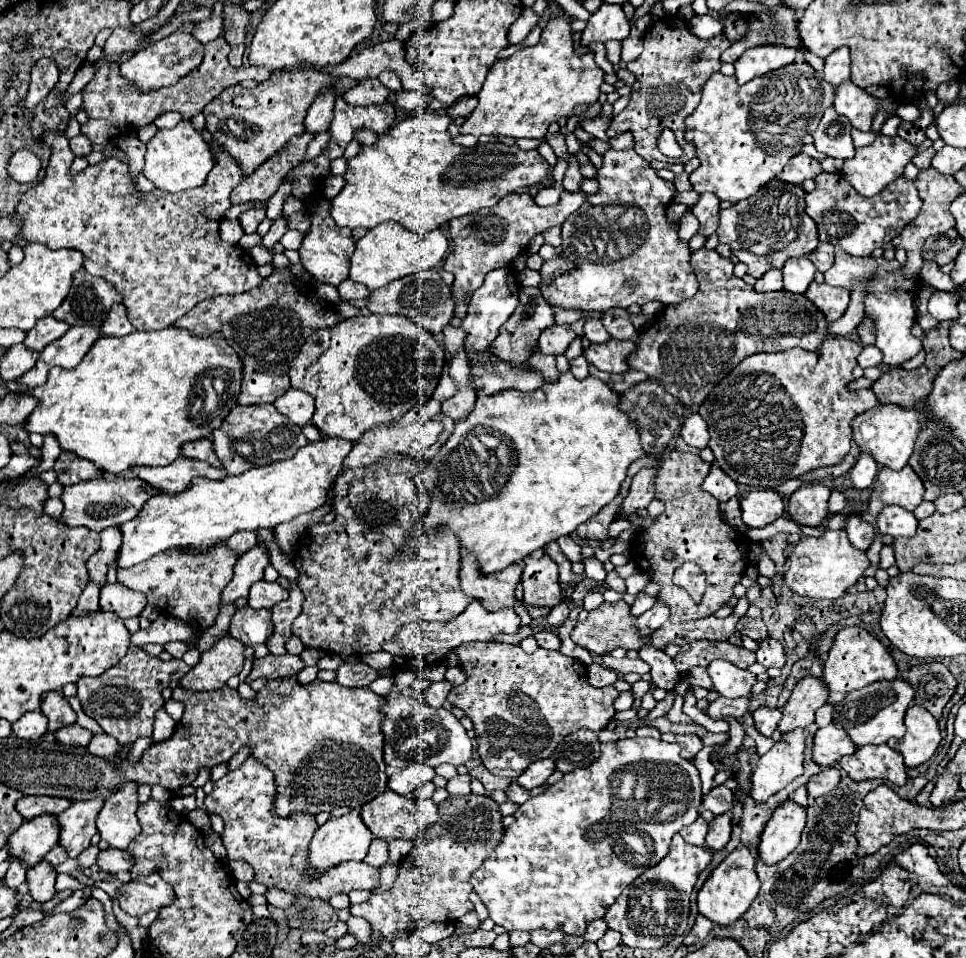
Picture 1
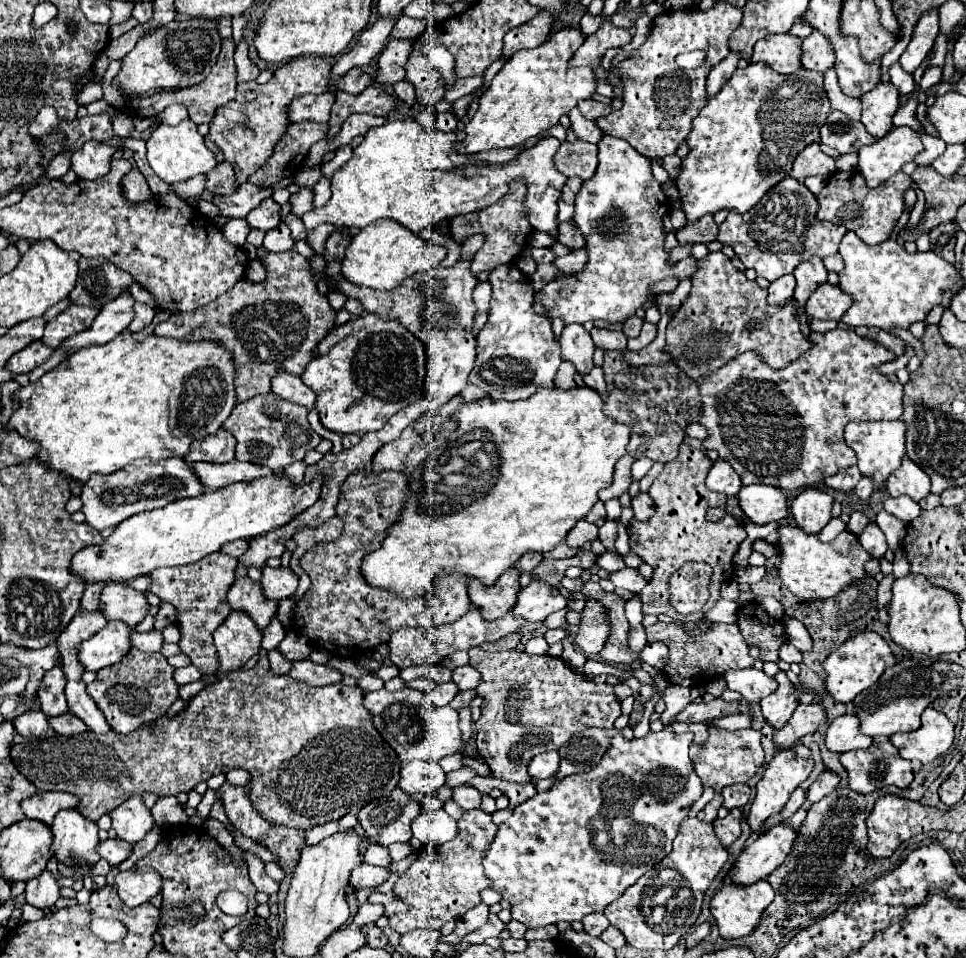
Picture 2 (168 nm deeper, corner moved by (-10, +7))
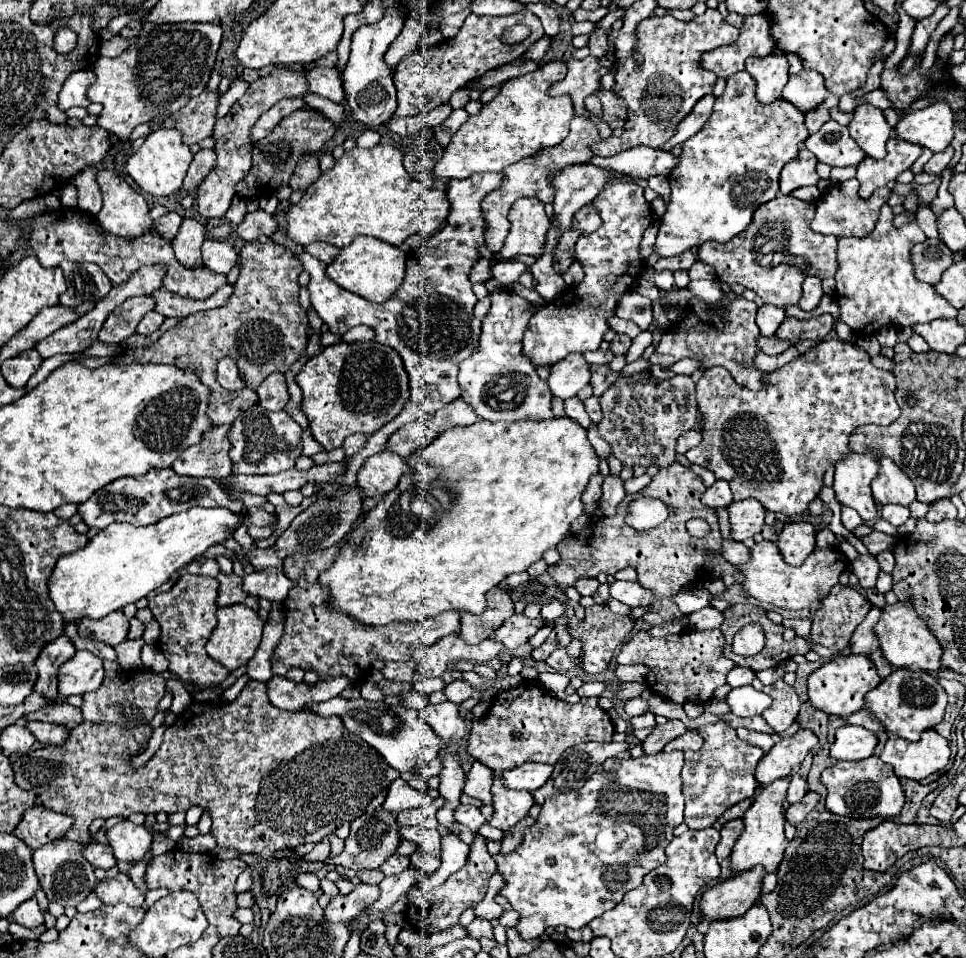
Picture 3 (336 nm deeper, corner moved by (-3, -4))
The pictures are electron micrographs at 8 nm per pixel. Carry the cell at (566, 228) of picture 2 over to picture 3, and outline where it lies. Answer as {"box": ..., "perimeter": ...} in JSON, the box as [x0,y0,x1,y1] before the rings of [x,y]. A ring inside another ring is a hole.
{"box":[573,205,601,235],"perimeter":[[[589,205],[581,207],[581,211],[577,211],[573,217],[573,229],[579,231],[581,235],[597,231],[599,227],[601,227],[601,217],[599,217],[597,209],[593,209]]]}

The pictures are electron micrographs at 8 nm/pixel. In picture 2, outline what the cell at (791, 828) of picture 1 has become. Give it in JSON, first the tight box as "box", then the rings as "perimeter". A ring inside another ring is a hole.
{"box":[728,824,796,886],"perimeter":[[[778,824],[770,828],[766,836],[752,838],[736,858],[734,868],[728,874],[730,882],[736,886],[750,886],[768,878],[786,860],[796,836],[794,830]]]}

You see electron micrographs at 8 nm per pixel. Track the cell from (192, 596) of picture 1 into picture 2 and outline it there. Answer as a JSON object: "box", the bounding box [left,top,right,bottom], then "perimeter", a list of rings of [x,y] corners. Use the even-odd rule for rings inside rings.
{"box":[150,552,236,674],"perimeter":[[[214,552],[204,560],[198,560],[190,566],[182,568],[158,568],[152,572],[152,586],[150,592],[156,594],[162,602],[170,602],[176,608],[176,622],[180,626],[180,652],[190,658],[190,662],[200,670],[200,674],[218,674],[218,652],[212,642],[212,632],[226,620],[230,614],[230,604],[226,600],[226,592],[230,590],[236,568],[236,558]]]}

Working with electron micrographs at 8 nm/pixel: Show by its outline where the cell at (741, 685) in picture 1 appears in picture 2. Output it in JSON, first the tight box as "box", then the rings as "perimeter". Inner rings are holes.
{"box":[724,668,778,704],"perimeter":[[[756,668],[726,672],[724,678],[728,682],[728,688],[742,694],[750,704],[758,704],[762,698],[778,688],[778,682],[774,678],[766,676],[762,670]]]}

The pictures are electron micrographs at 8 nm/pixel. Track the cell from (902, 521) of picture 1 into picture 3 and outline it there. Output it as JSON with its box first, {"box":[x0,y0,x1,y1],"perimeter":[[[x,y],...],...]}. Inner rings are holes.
{"box":[881,505,909,527],"perimeter":[[[883,505],[881,507],[881,517],[885,521],[889,521],[891,525],[899,527],[909,519],[909,509],[903,507],[903,505]]]}

